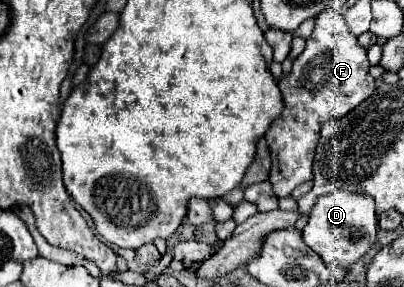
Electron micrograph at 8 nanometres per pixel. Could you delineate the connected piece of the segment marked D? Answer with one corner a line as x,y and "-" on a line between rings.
332,191
324,197
318,197
308,225
302,231
304,243
314,249
328,265
348,267
362,259
374,245
378,231
378,215
374,207
374,199
360,193
348,191

